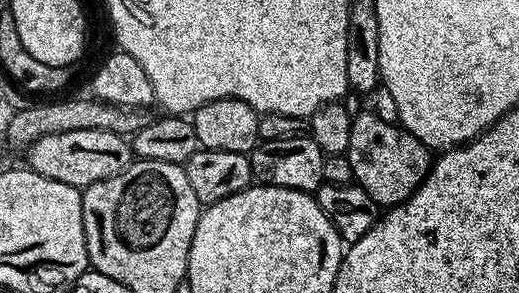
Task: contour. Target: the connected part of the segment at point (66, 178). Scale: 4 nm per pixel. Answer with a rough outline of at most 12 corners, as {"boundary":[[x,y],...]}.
{"boundary":[[104,130],[41,136],[26,165],[80,188],[133,161],[130,141]]}

